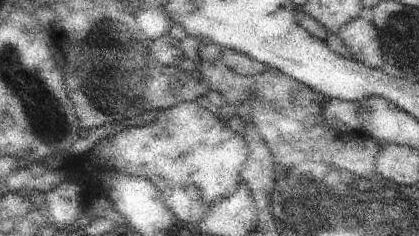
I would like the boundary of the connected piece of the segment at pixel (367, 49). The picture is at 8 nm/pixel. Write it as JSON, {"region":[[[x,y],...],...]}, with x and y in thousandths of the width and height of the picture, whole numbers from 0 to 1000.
{"region":[[[852,72],[828,93],[807,136],[835,246],[888,292],[909,292],[919,267],[909,174],[893,93]]]}

